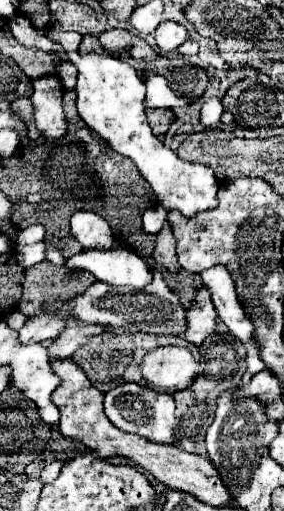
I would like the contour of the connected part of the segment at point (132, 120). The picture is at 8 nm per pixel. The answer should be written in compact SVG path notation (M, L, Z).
M37 29L45 35L49 35L51 41L55 41L63 46L69 60L77 69L77 109L81 119L95 131L99 133L117 153L133 159L141 175L147 179L151 185L153 193L157 195L159 203L171 211L177 209L185 217L195 217L201 211L209 211L217 207L217 191L219 191L219 181L213 173L213 169L201 165L201 163L189 163L177 157L171 149L167 149L153 133L145 117L143 109L143 99L145 99L145 85L137 77L137 71L107 53L89 53L89 55L79 55L72 46L77 46L77 39L81 43L81 35L77 32L65 32L57 29Z

